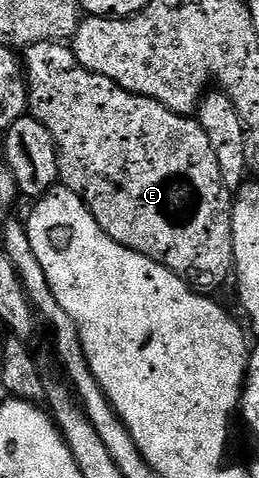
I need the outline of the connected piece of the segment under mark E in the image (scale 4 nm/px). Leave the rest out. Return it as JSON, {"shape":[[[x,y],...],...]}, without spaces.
{"shape":[[[43,42],[27,47],[28,62],[26,58],[26,81],[28,84],[28,109],[31,117],[37,118],[52,134],[58,156],[58,168],[60,169],[59,181],[70,192],[74,192],[90,208],[94,220],[105,232],[118,244],[162,264],[168,270],[182,279],[186,285],[197,292],[216,292],[224,281],[229,281],[233,273],[232,264],[232,204],[233,195],[222,184],[222,172],[218,172],[218,160],[214,157],[214,148],[210,148],[210,140],[206,132],[202,132],[200,123],[195,117],[176,114],[170,108],[163,106],[158,100],[147,98],[141,94],[131,94],[126,88],[114,84],[101,74],[95,74],[77,66],[76,57],[71,49],[62,42]]]}

